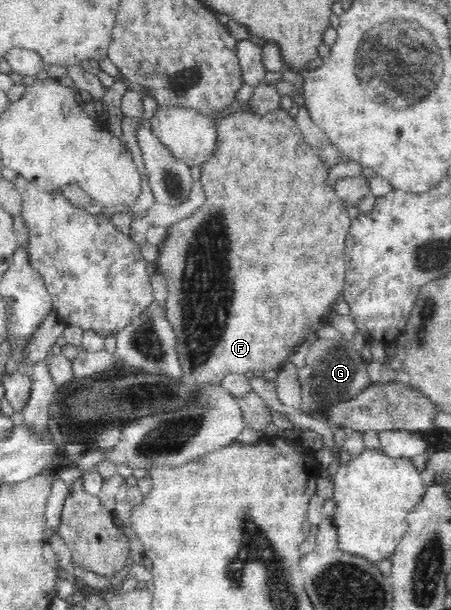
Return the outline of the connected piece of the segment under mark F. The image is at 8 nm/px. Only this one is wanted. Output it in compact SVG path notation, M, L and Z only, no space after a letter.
M279 109L262 118L242 112L232 116L223 114L216 117L216 127L219 129L218 139L220 139L216 156L201 168L201 184L207 201L192 216L168 229L167 239L159 248L159 257L156 262L157 272L164 277L168 287L166 315L174 333L174 351L181 367L181 376L185 380L193 380L200 386L220 385L227 374L278 371L286 358L292 354L294 346L304 341L305 335L314 331L322 333L328 325L327 316L332 311L334 300L345 287L344 252L351 226L347 208L336 197L333 187L328 184L328 169L306 145L300 129L288 112Z

